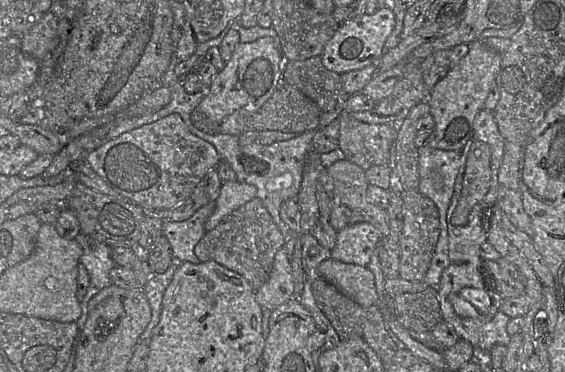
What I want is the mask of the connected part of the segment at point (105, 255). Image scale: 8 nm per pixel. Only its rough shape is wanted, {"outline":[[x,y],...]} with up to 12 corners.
{"outline":[[81,232],[82,247],[80,262],[90,277],[76,321],[79,335],[87,320],[89,301],[111,285],[116,265],[108,245]]}

